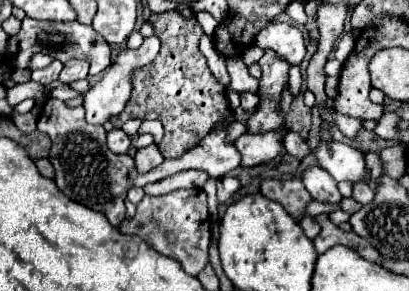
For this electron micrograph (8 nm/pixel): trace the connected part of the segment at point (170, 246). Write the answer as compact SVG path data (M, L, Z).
M178 189L160 197L146 195L138 203L136 215L120 223L120 231L126 235L142 237L158 253L176 259L188 275L198 275L208 263L208 245L210 245L208 225L210 215L208 215L208 197L204 189Z

